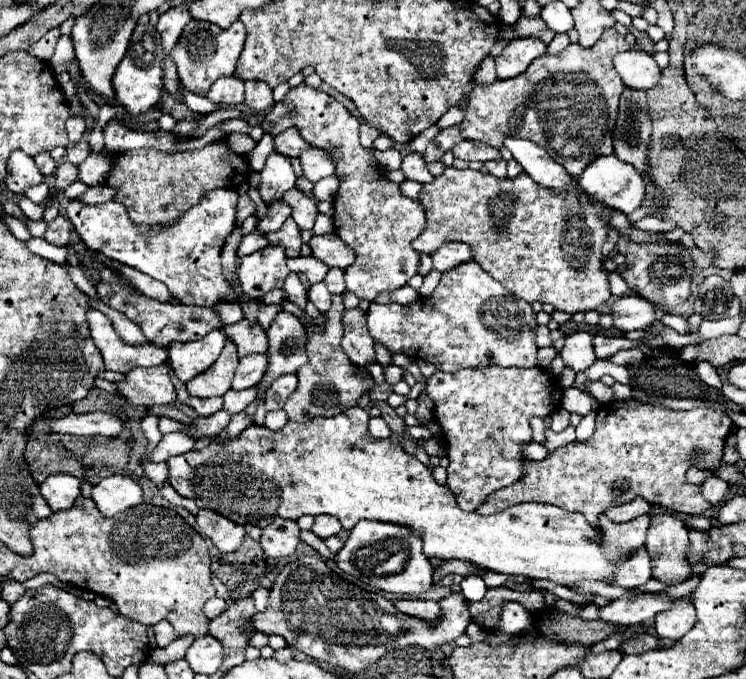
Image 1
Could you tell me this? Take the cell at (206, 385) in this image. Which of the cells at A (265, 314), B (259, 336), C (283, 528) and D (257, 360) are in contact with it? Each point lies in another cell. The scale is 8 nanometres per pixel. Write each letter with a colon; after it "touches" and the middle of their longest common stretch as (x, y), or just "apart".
A: apart
B: touches (235, 347)
C: apart
D: touches (234, 373)

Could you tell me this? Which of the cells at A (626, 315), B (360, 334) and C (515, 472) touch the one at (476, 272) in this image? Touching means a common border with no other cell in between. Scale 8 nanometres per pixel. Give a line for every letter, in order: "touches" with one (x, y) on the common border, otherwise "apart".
A: apart
B: touches (368, 328)
C: touches (487, 366)

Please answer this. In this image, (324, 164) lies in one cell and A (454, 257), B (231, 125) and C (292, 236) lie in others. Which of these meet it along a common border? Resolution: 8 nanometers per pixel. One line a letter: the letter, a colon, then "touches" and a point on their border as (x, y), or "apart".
A: apart
B: apart
C: apart

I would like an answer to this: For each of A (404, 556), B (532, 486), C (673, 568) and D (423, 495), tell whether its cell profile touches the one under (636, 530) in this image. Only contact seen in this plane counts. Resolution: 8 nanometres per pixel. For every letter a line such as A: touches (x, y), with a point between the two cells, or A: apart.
A: apart
B: touches (598, 518)
C: touches (647, 530)
D: touches (605, 553)

